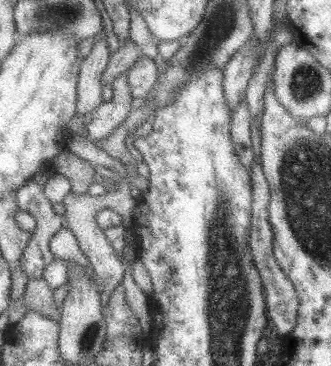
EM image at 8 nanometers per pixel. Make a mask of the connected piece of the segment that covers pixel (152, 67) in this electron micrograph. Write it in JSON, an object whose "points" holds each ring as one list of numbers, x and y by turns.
{"points":[[141,57,133,68,130,68,129,86,134,98,146,100,157,86,160,72,158,71,158,58]]}

